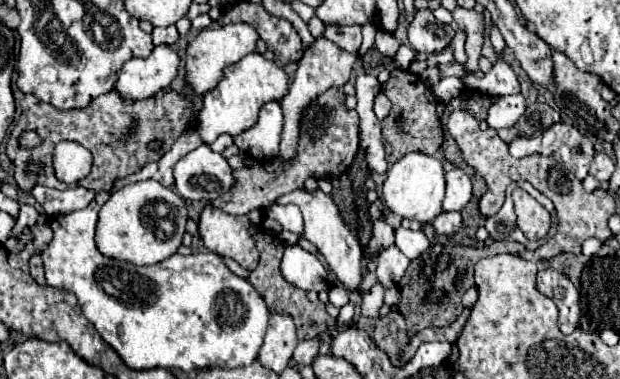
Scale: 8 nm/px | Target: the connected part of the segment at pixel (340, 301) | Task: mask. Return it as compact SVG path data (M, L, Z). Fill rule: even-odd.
M342 285L332 287L328 295L330 295L330 303L336 305L336 307L342 307L342 305L346 305L346 303L350 301L350 299L348 299L348 291L346 291Z

